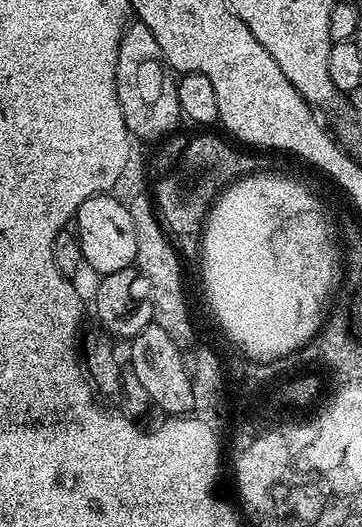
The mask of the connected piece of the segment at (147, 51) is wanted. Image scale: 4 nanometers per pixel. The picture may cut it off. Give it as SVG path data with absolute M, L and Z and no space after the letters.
M129 22L118 49L116 92L118 105L122 105L126 129L133 140L145 139L146 142L155 144L180 127L178 125L182 123L182 116L176 80L177 76L164 62L164 54L162 49L158 49L158 41L154 41L154 33L150 33L144 23Z

